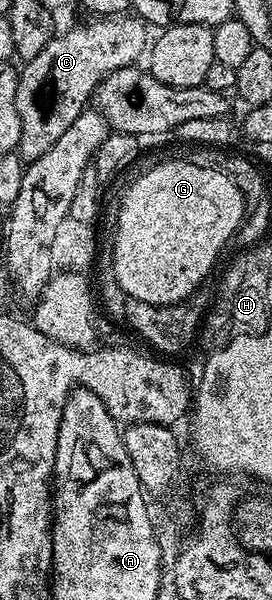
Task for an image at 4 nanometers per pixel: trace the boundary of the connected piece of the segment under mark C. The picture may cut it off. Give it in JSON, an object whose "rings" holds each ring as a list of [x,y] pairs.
{"rings":[[[96,17],[93,23],[80,23],[69,31],[53,34],[46,49],[38,53],[38,57],[27,60],[19,68],[16,81],[16,108],[18,109],[18,121],[20,122],[20,145],[18,154],[21,160],[31,161],[42,157],[74,121],[89,106],[90,100],[96,92],[96,87],[108,75],[114,73],[120,67],[130,67],[137,62],[136,58],[145,54],[150,43],[149,28],[139,18],[131,17]]]}

